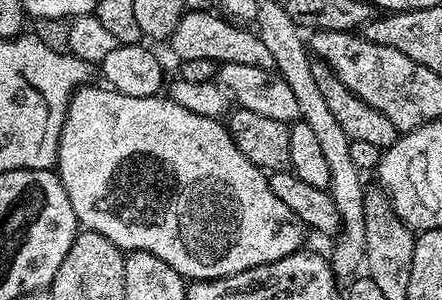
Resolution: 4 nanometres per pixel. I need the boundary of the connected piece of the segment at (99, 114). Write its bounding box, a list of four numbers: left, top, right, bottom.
[56,86,304,282]

